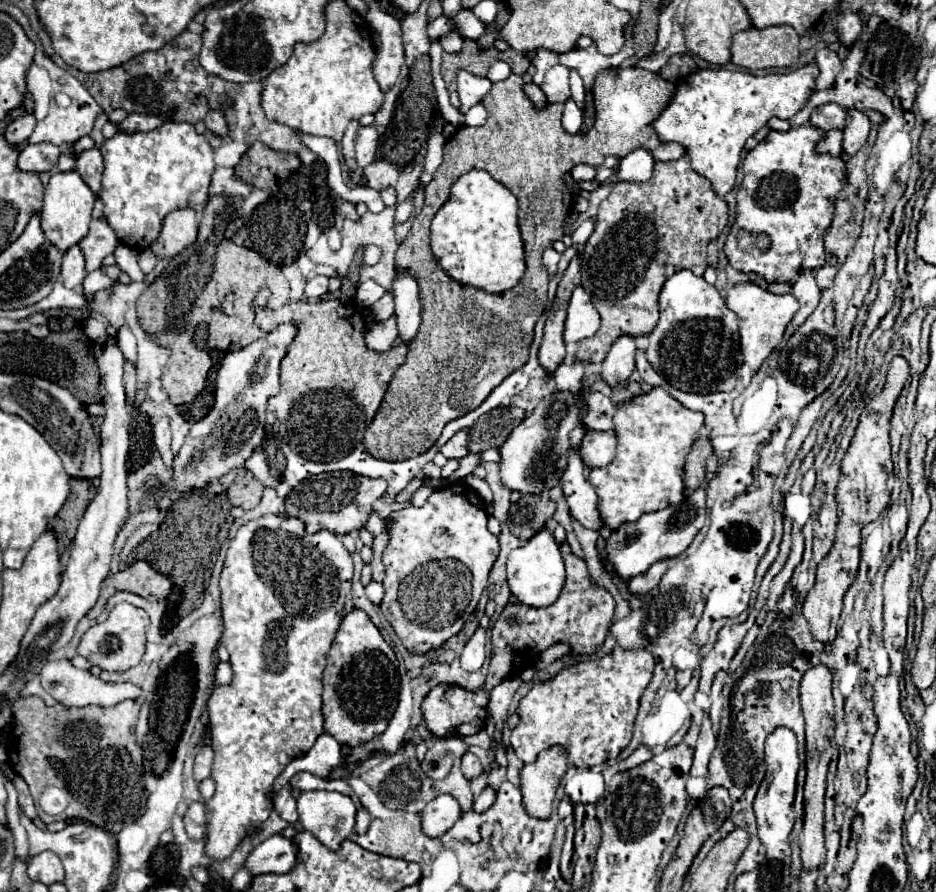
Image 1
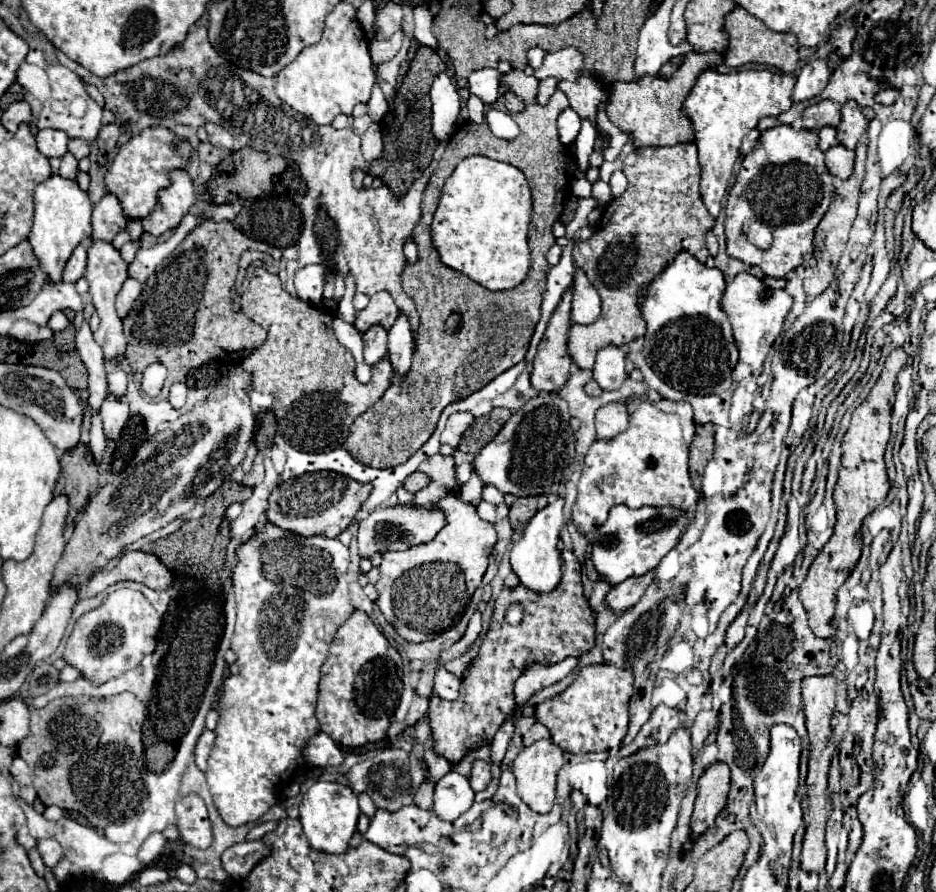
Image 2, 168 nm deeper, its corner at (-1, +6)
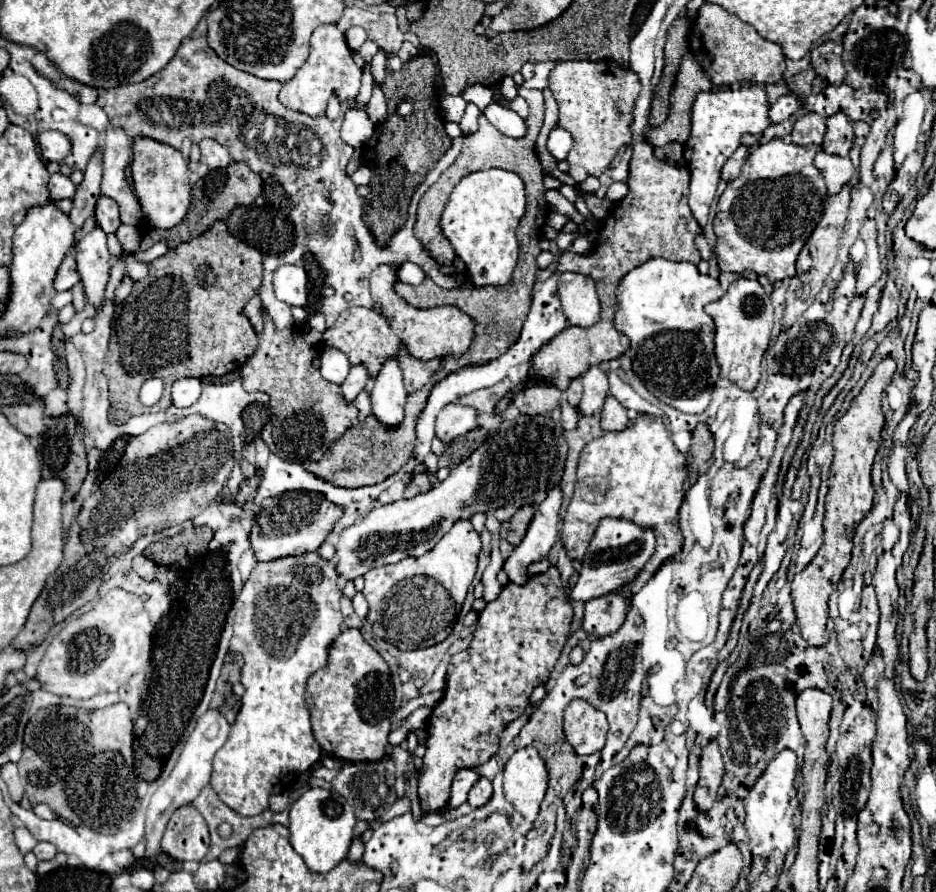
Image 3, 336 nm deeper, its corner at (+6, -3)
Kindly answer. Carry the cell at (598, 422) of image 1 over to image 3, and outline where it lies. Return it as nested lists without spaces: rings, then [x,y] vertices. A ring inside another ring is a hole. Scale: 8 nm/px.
[[[580,377],[572,379],[572,381],[570,381],[570,385],[568,385],[568,389],[566,389],[564,393],[566,393],[568,403],[570,403],[572,407],[576,407],[576,405],[578,405],[578,401],[580,401],[580,397],[582,397],[582,383],[580,383]]]

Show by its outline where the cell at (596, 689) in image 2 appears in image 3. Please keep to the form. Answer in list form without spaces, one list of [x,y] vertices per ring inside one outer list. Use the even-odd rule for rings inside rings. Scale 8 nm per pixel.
[[[576,699],[564,711],[564,733],[568,743],[580,755],[596,753],[604,747],[608,721],[606,715],[594,709],[590,703]]]

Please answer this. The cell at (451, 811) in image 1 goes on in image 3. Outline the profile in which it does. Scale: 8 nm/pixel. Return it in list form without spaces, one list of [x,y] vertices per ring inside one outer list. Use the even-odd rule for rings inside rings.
[[[464,767],[456,773],[454,783],[452,783],[452,793],[450,793],[450,801],[446,805],[446,809],[458,807],[468,799],[468,791],[474,787],[474,783],[480,779],[480,775],[476,773],[476,767]]]

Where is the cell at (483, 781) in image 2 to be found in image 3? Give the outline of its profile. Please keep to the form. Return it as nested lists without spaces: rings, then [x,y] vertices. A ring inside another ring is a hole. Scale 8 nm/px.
[[[480,779],[474,787],[472,787],[472,791],[470,791],[470,795],[468,795],[468,803],[476,809],[476,807],[482,807],[484,803],[488,803],[488,799],[492,797],[492,781],[488,781],[488,779]]]

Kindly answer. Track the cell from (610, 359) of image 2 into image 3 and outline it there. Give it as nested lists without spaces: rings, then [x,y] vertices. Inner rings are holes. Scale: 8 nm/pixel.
[[[594,365],[580,379],[582,379],[582,385],[584,385],[584,393],[582,393],[582,399],[580,399],[576,409],[580,411],[580,415],[600,413],[606,397],[610,395],[608,375],[598,365]]]

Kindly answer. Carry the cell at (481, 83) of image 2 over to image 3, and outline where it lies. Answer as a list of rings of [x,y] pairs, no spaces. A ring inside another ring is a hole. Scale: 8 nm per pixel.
[[[492,103],[484,109],[484,115],[490,119],[490,123],[502,131],[508,137],[524,137],[526,135],[526,121],[514,113],[512,109],[500,105],[500,103]]]

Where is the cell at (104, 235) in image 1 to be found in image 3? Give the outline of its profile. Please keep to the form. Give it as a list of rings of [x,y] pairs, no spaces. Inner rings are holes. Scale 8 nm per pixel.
[[[100,197],[96,203],[96,223],[106,231],[106,233],[116,233],[120,227],[120,213],[116,207],[114,199]]]

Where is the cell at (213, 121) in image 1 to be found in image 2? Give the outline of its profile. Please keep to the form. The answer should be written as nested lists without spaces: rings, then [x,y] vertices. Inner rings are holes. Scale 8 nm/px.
[[[207,122],[207,124],[205,124],[205,130],[207,130],[207,134],[209,134],[209,142],[211,142],[211,144],[231,150],[231,146],[233,146],[233,136],[227,132],[227,128],[223,128],[223,126],[219,126],[219,124],[213,124],[213,122]]]

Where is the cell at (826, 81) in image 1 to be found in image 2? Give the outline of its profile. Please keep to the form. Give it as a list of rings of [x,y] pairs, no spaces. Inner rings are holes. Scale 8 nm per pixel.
[[[821,58],[809,60],[797,76],[797,84],[791,96],[793,102],[803,102],[819,96],[825,90],[829,78],[831,78],[831,70],[827,66],[827,60],[821,60]]]

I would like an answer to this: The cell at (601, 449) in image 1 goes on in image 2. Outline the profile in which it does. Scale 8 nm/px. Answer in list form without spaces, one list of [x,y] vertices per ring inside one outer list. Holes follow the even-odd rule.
[[[623,402],[607,404],[597,410],[595,428],[597,428],[599,440],[611,440],[611,438],[619,436],[621,432],[627,430],[627,424],[629,424],[629,414],[627,414],[627,406]]]

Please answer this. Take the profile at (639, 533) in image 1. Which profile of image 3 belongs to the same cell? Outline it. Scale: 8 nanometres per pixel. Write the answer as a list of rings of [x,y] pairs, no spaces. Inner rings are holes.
[[[602,519],[592,537],[592,543],[586,551],[586,557],[582,561],[584,565],[580,571],[580,579],[572,587],[568,599],[586,603],[590,599],[602,597],[602,595],[612,593],[618,587],[630,583],[642,571],[646,561],[652,557],[654,547],[656,547],[656,539],[650,529],[642,529],[642,527],[638,527],[630,521],[622,521],[622,519]]]

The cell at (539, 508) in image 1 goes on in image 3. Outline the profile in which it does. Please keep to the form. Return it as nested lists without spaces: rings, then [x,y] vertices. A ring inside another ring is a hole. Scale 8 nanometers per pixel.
[[[520,507],[514,515],[512,515],[512,519],[510,519],[510,529],[508,529],[508,543],[512,543],[512,545],[518,545],[522,539],[524,539],[524,535],[526,535],[526,529],[528,529],[528,525],[530,525],[530,521],[532,521],[532,515],[534,515],[534,507]]]

